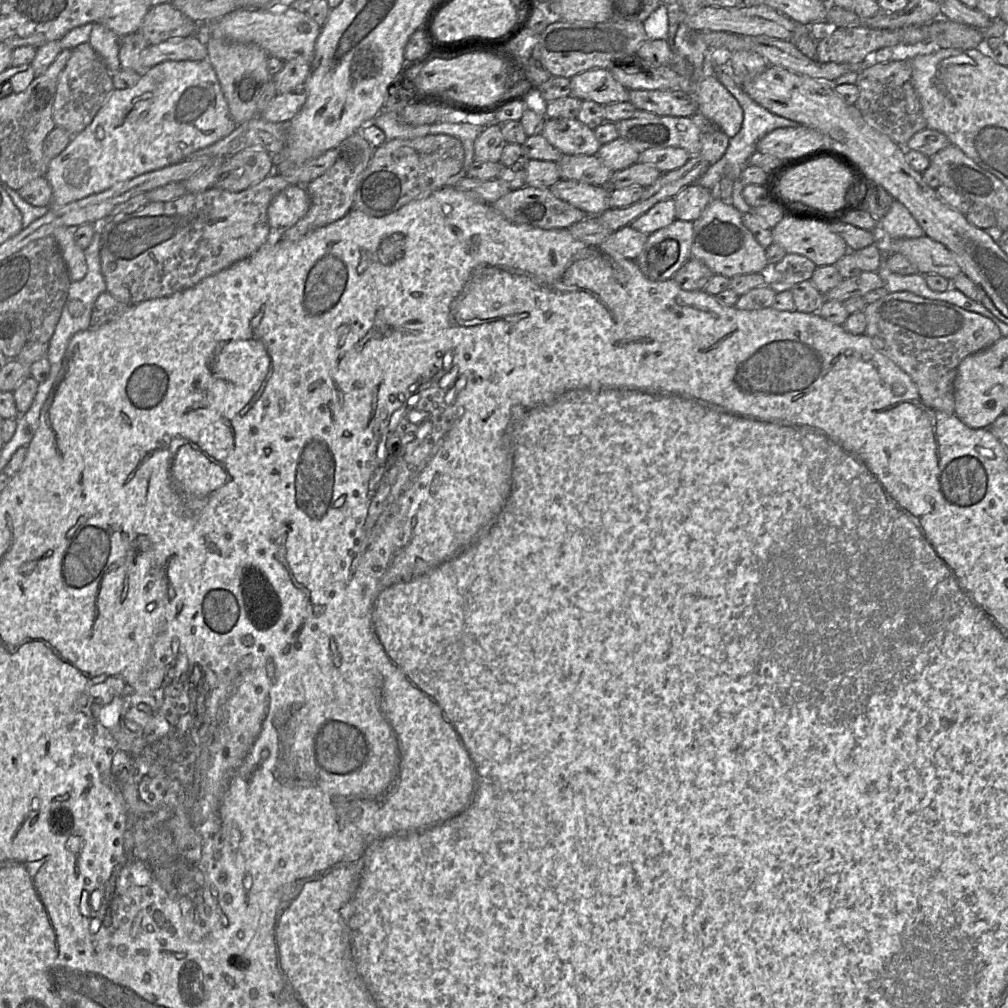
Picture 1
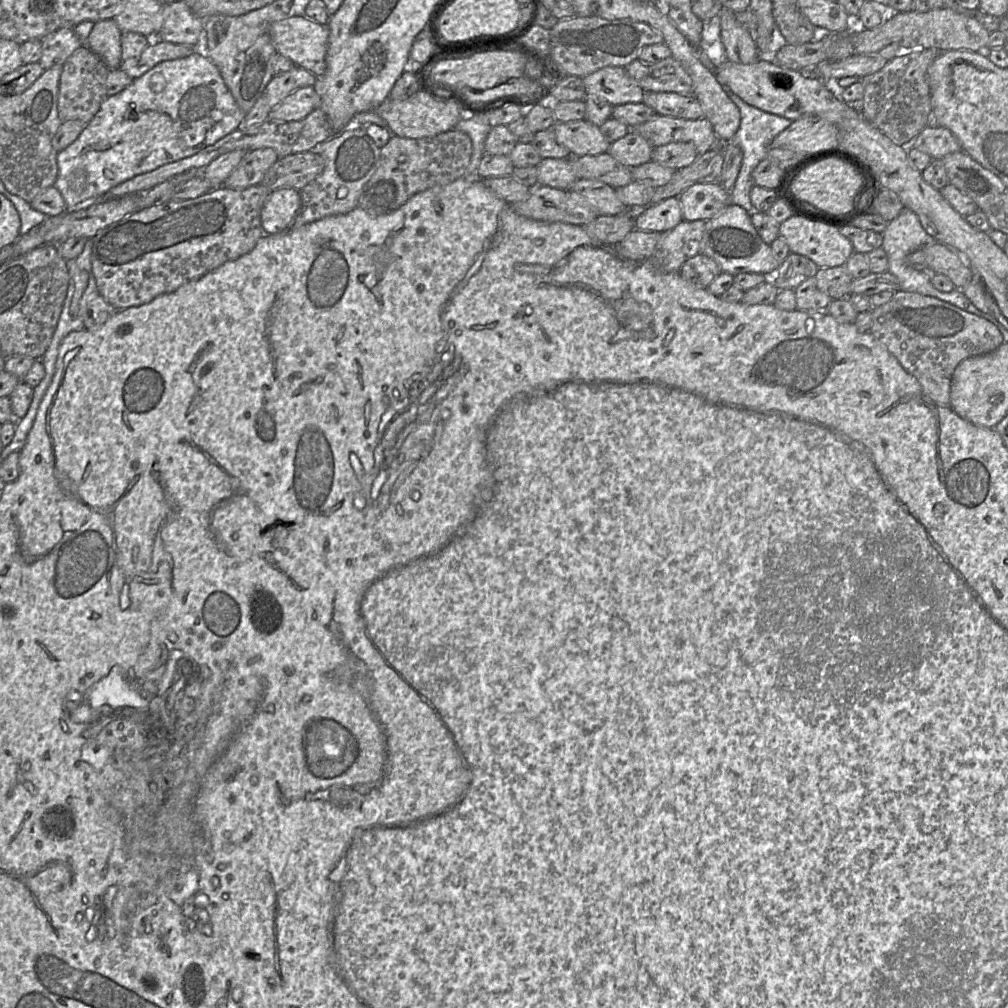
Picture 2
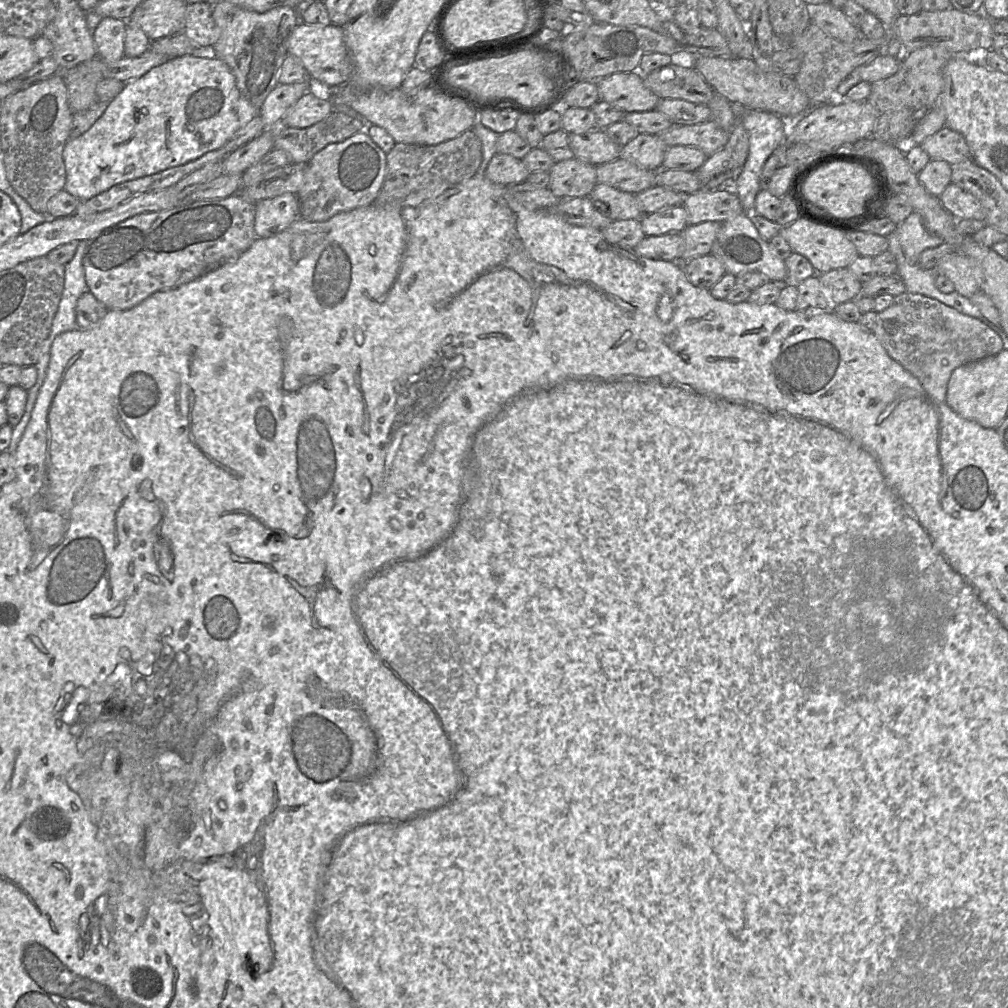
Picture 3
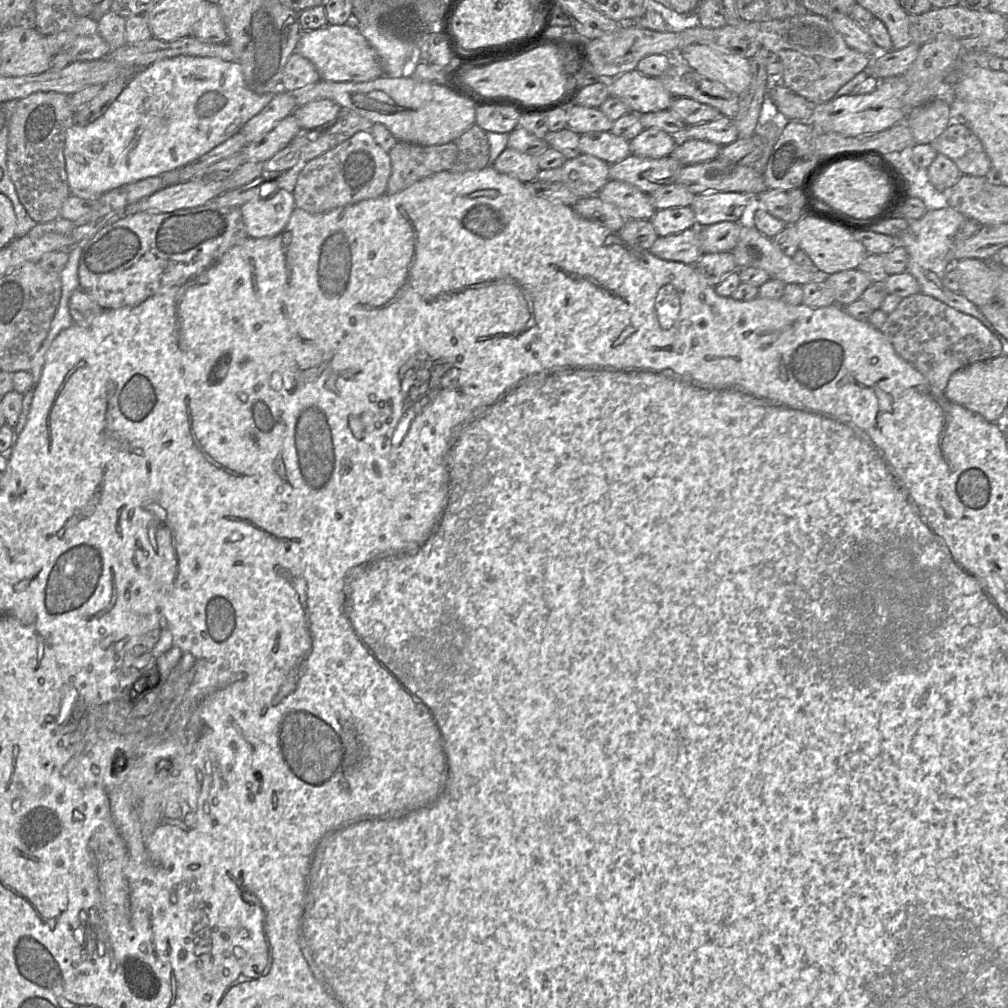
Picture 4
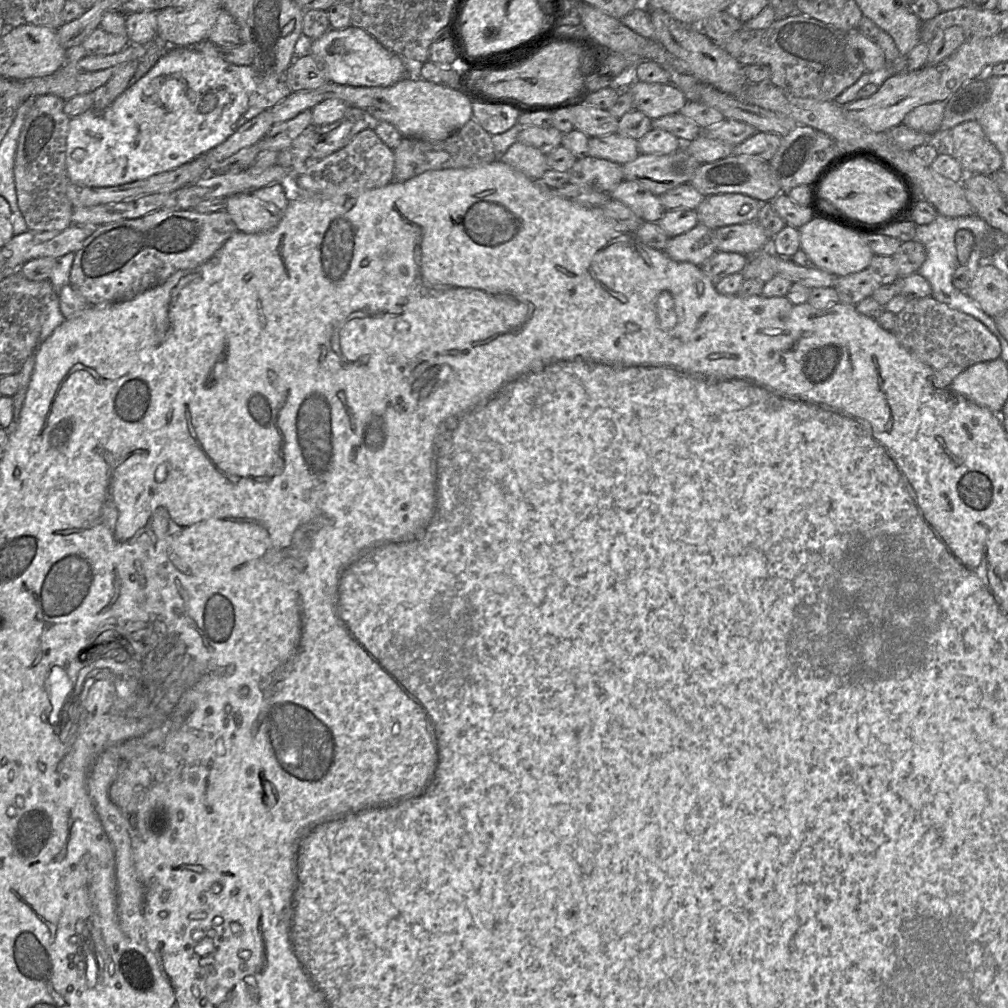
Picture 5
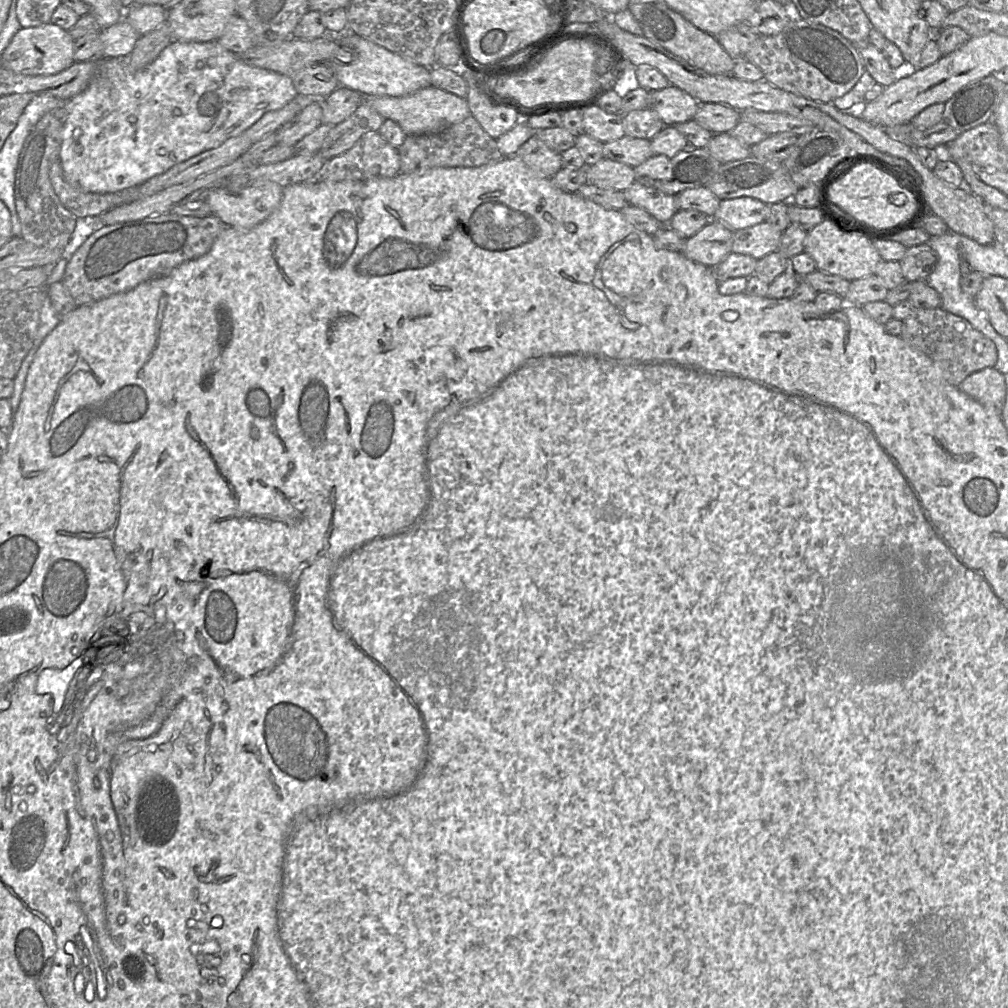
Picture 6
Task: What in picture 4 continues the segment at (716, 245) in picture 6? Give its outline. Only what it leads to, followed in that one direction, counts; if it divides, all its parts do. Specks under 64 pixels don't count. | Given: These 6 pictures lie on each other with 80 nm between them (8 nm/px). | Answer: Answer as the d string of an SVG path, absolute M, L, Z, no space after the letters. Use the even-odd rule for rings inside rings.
M695 226L682 232L659 236L649 251L663 260L694 265L704 254L700 228Z

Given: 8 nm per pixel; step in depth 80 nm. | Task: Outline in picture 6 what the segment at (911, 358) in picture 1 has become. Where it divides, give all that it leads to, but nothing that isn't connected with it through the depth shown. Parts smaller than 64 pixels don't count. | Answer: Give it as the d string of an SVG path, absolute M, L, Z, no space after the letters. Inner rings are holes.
M942 308L916 309L903 323L904 333L899 337L932 359L951 385L958 387L969 375L996 364L998 353L995 343L966 319Z

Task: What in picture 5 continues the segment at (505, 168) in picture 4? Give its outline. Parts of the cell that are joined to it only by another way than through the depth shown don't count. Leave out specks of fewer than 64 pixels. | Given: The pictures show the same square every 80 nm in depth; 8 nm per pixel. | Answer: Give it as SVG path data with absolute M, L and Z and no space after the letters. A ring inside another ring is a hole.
M521 142L511 145L502 156L501 161L535 181L541 180L544 173L549 170L547 155Z

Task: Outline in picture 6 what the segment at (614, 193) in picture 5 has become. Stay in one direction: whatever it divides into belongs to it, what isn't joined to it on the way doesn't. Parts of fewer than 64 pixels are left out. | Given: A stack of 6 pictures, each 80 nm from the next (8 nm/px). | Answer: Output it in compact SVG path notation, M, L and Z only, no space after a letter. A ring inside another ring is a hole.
M635 181L622 192L628 204L644 209L662 224L668 224L679 211L676 196L664 194L639 182Z

